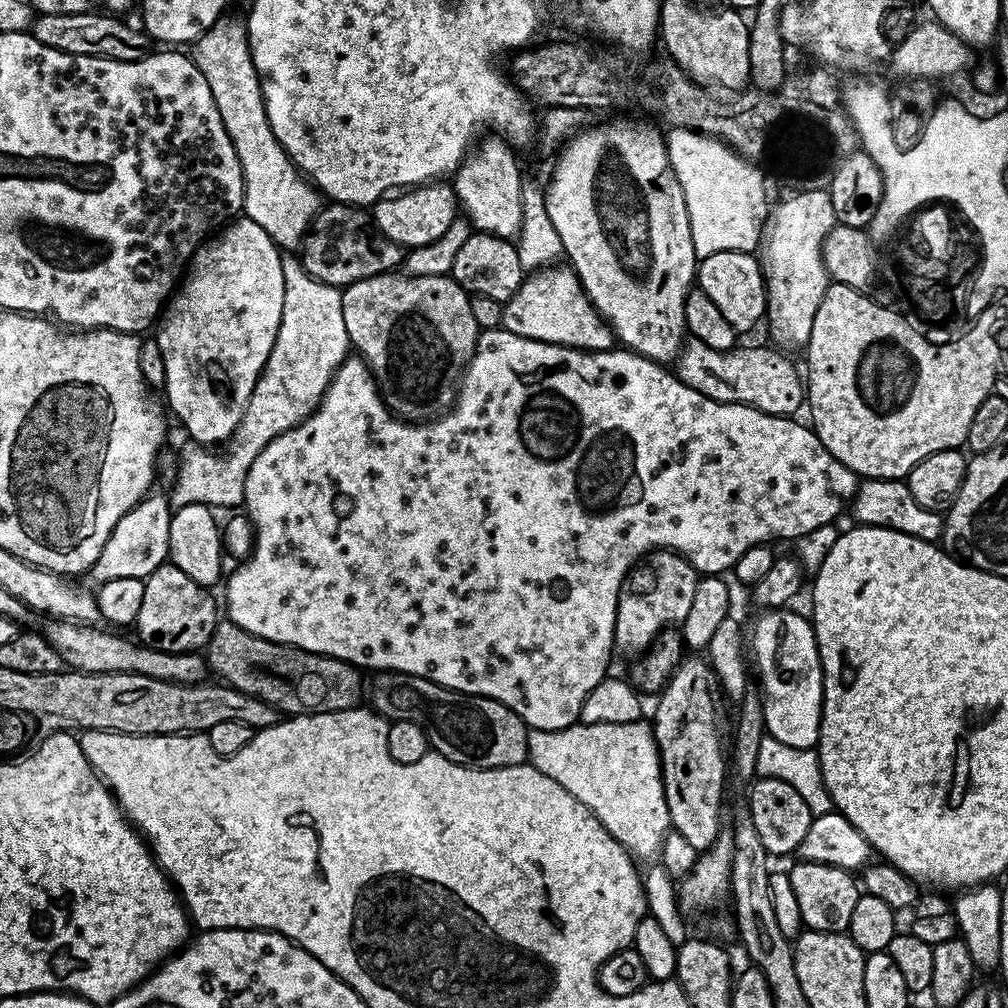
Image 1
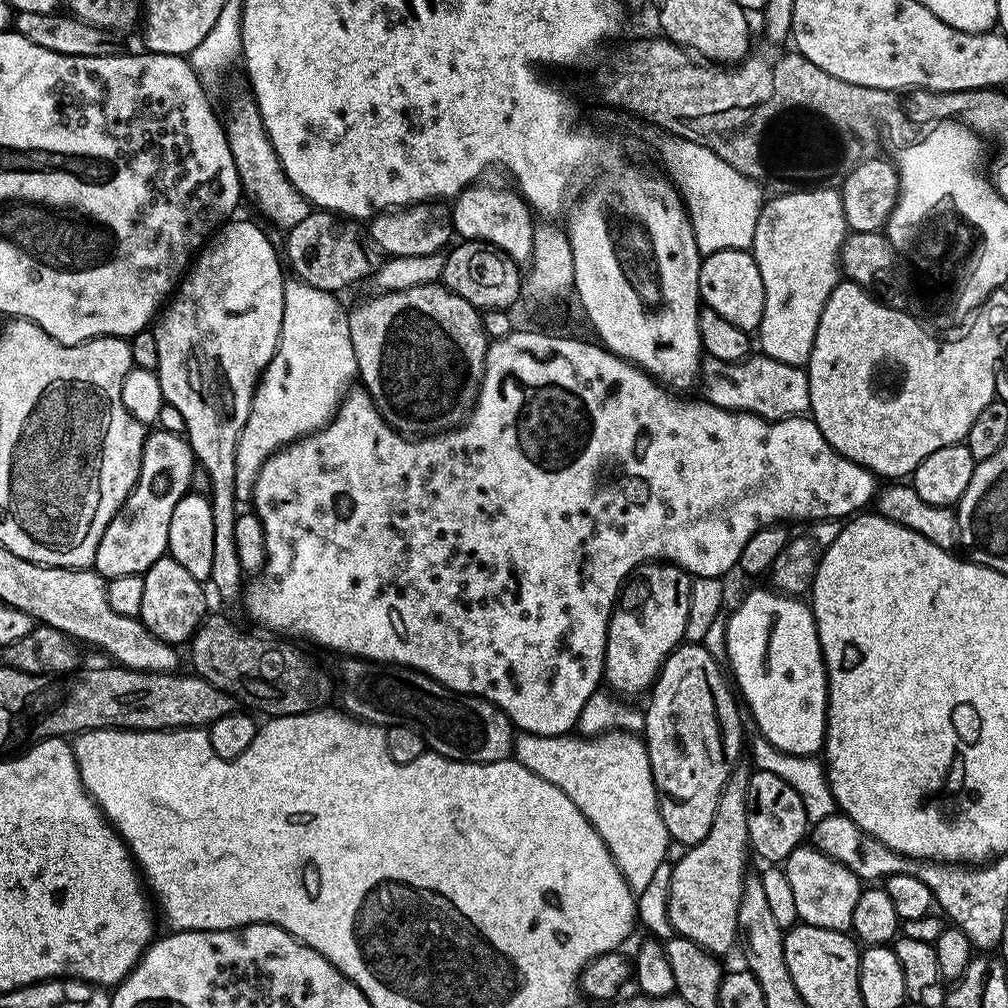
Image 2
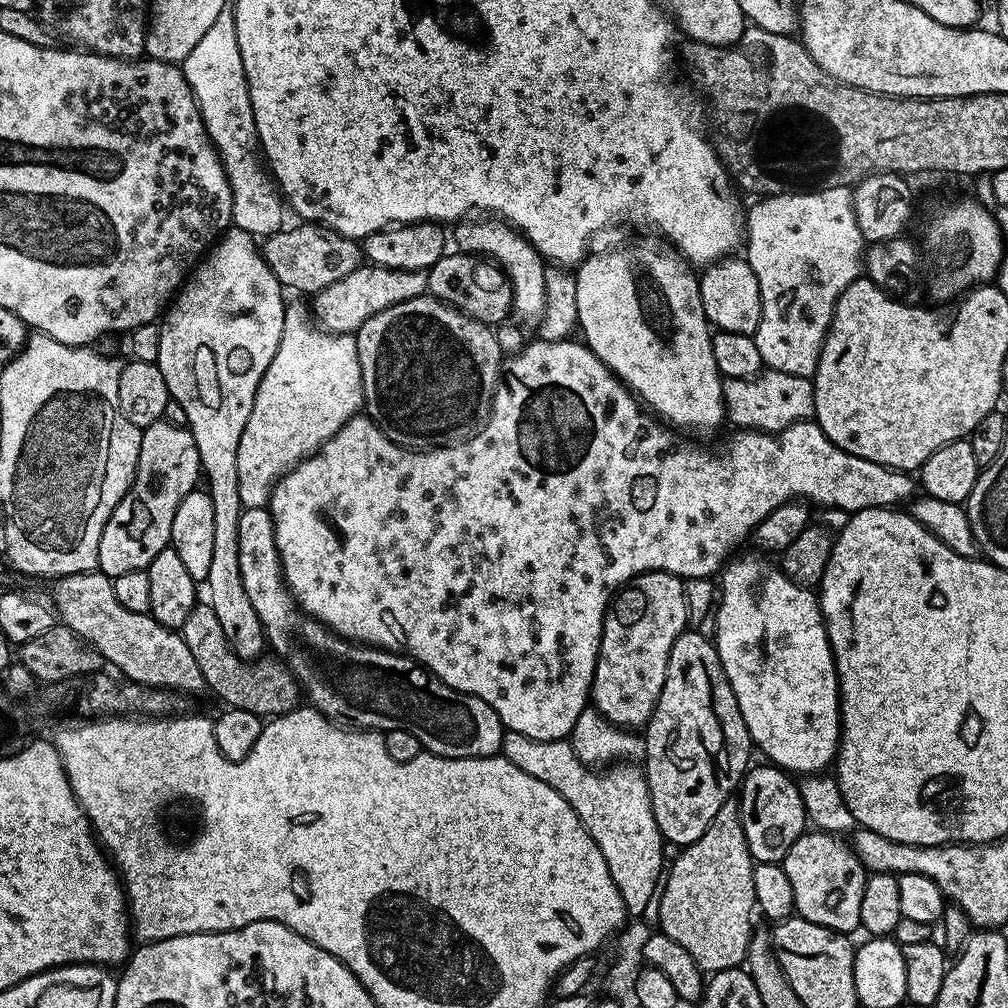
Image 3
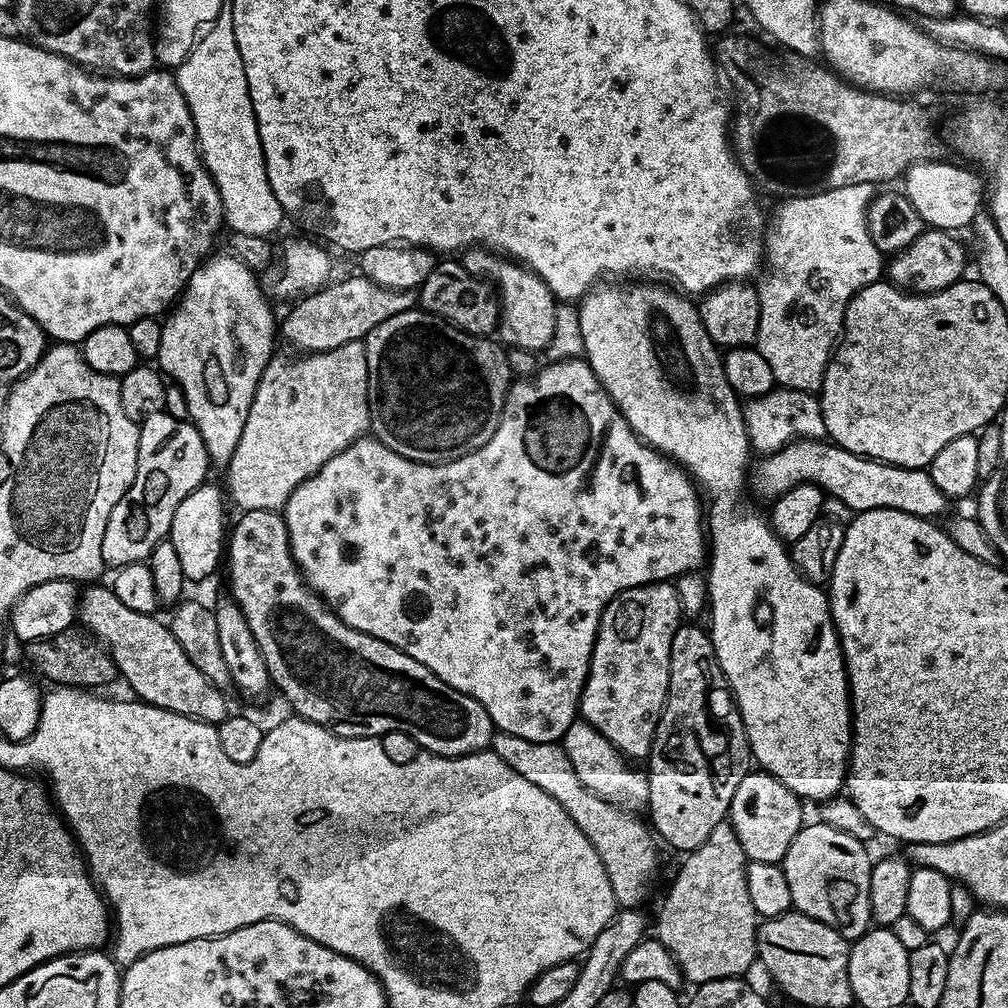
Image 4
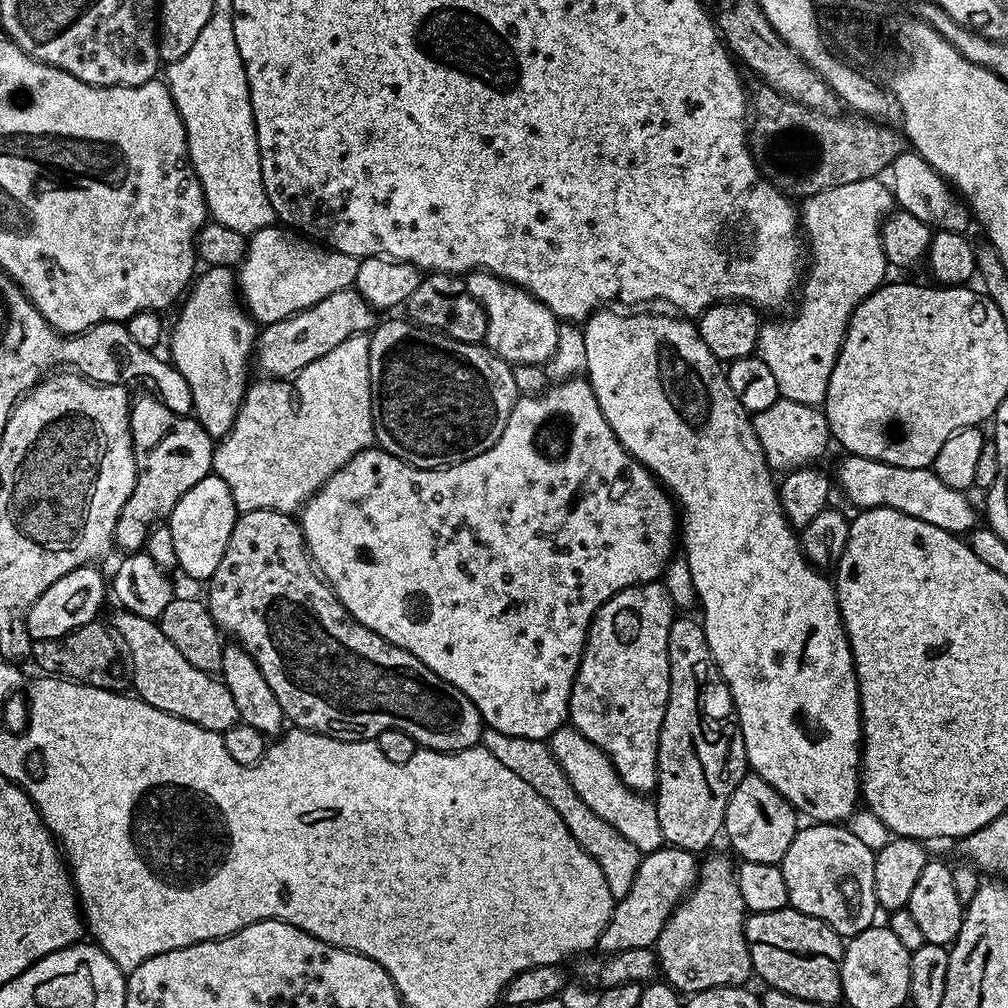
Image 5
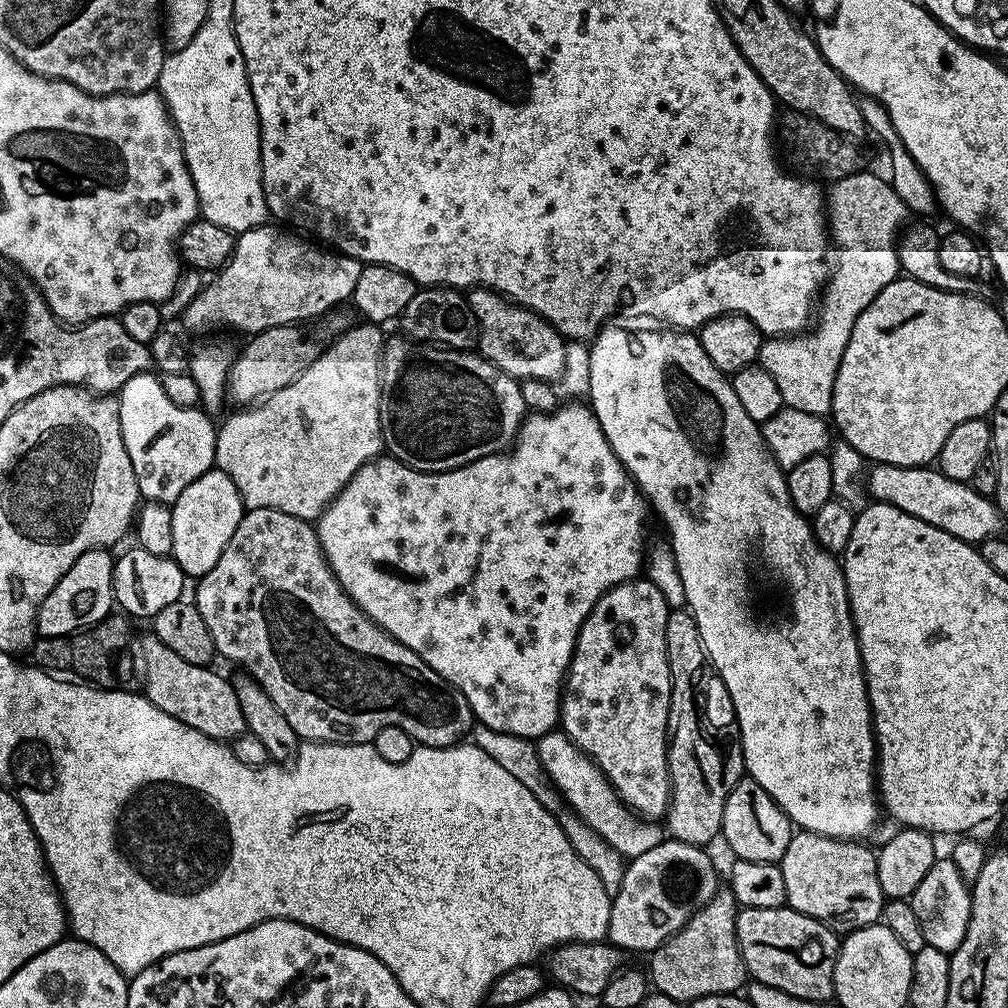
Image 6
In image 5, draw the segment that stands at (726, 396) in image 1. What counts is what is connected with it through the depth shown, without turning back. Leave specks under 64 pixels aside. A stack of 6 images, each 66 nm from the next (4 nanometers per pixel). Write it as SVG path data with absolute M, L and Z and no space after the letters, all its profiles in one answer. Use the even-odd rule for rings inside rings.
M784 397L776 400L766 410L755 413L753 415L752 425L758 436L759 445L762 446L763 452L766 454L768 465L778 474L783 474L795 468L819 461L816 459L824 455L828 446L832 444L829 422L819 407L812 404L793 402L793 400Z

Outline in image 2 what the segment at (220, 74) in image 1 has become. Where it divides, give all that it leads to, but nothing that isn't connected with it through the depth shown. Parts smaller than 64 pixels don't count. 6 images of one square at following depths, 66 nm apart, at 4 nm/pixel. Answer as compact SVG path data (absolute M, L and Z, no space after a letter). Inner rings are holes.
M245 98L233 102L228 120L226 116L226 131L230 154L234 154L234 166L240 175L240 187L246 193L247 199L249 196L260 207L261 214L270 223L277 224L281 230L298 226L298 222L308 216L310 205L306 198L302 198L302 194L298 194L298 190L294 190L290 178L286 178L282 162L264 129L255 100Z

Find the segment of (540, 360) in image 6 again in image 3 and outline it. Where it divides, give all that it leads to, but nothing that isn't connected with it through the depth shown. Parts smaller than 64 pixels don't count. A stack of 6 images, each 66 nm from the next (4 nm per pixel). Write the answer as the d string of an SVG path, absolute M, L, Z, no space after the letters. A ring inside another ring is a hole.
M468 218L457 223L455 247L461 252L483 256L503 268L512 283L512 310L524 320L536 322L546 306L546 261L528 237L499 218Z

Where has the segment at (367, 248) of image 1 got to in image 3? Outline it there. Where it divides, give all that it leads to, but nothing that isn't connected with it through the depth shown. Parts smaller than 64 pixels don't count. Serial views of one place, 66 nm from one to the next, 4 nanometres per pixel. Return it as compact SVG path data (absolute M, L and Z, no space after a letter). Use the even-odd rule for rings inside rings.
M300 222L297 225L297 228L285 227L262 240L266 266L270 266L285 289L315 294L330 286L330 282L338 282L338 278L346 278L346 274L354 274L354 270L361 267L362 248L357 241L330 230L324 224Z

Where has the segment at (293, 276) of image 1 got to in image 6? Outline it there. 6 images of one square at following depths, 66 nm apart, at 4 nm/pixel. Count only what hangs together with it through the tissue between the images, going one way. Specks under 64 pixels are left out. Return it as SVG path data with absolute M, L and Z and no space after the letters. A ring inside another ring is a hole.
M360 322L357 328L356 325L349 327L347 332L335 337L329 343L332 345L329 348L327 345L321 351L319 358L309 368L302 370L302 374L298 374L298 378L294 378L294 382L290 382L290 386L282 386L282 390L265 396L255 406L236 410L236 413L224 425L219 425L216 434L215 467L226 473L230 482L234 482L234 486L238 486L238 494L242 498L245 509L273 508L274 510L282 510L282 514L294 514L294 518L315 522L327 510L328 504L346 486L346 482L350 482L350 478L354 478L356 471L363 464L376 459L385 451L382 422L380 421L380 359L384 353L384 341L386 339L386 332L384 331L385 329L381 325L371 322Z

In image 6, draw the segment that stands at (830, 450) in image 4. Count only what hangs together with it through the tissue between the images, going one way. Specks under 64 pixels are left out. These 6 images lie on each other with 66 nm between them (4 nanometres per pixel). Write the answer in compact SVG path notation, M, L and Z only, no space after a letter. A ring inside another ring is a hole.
M876 464L873 469L873 472L870 473L869 471L866 476L866 491L868 496L871 497L873 501L894 506L898 510L902 510L903 512L905 512L906 514L910 514L914 518L922 518L922 522L930 522L930 526L938 526L938 530L946 530L946 534L954 534L954 538L958 538L959 540L967 540L969 542L983 542L999 537L1001 535L1000 523L1002 523L1002 517L1000 515L1000 509L996 507L995 503L993 503L993 501L989 499L989 497L978 494L972 488L971 483L962 480L951 480L950 478L946 478L941 472L939 472L935 467L932 466L903 468L902 466L894 466L893 464Z

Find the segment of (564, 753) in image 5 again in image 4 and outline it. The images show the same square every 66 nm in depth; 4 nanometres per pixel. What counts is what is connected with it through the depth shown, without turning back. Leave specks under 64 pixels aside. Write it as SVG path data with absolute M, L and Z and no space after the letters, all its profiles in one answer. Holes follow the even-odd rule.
M578 718L572 723L570 730L566 730L562 747L566 758L570 758L570 766L574 766L574 774L578 774L578 782L582 782L582 786L586 786L586 790L590 790L606 802L617 804L622 809L627 809L629 806L633 809L640 808L636 810L647 809L647 775L643 771L632 772L631 766L633 767L633 765L629 763L624 753L615 748L602 734L598 734L598 730L594 730L594 726L590 726L585 720Z

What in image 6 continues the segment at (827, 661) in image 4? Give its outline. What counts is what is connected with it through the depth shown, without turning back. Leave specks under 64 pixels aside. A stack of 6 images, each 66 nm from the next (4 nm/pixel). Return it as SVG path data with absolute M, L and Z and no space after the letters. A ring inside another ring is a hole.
M605 326L601 328L591 341L589 347L590 388L586 396L590 401L592 411L596 413L606 438L610 442L610 446L614 450L614 454L622 462L624 469L632 476L636 487L640 489L645 500L648 501L651 511L655 515L657 512L660 515L661 522L668 527L669 537L667 536L667 539L672 545L672 553L678 562L678 574L682 578L682 586L686 589L687 611L692 613L694 622L698 622L698 634L702 634L702 642L705 650L708 651L711 667L714 670L716 667L716 672L720 675L720 680L724 683L724 688L728 691L729 698L732 699L732 708L736 711L736 724L740 727L740 752L744 755L744 768L748 771L745 773L754 782L758 782L758 786L762 786L762 790L766 790L766 794L770 794L770 798L774 798L774 802L778 802L778 806L786 813L788 819L792 821L797 829L813 832L814 834L822 834L830 838L838 838L839 840L863 841L865 838L871 837L873 828L876 827L882 816L882 808L878 803L878 785L876 782L876 731L872 729L872 707L868 701L868 683L864 677L864 663L862 662L862 654L858 646L856 627L852 621L852 607L848 601L848 587L846 586L846 578L844 577L841 561L833 553L827 552L816 541L816 535L812 533L809 517L802 515L800 509L797 508L796 503L792 500L785 470L780 468L774 458L774 454L768 449L764 441L761 425L756 424L754 418L750 418L750 414L746 414L746 410L742 407L742 402L738 402L738 394L734 394L734 386L731 379L722 370L718 370L718 366L714 366L714 362L710 362L706 350L702 350L702 342L699 335L693 334L688 330L660 330L664 332L655 332L652 328L640 328L637 332L631 332L628 328L612 327Z

